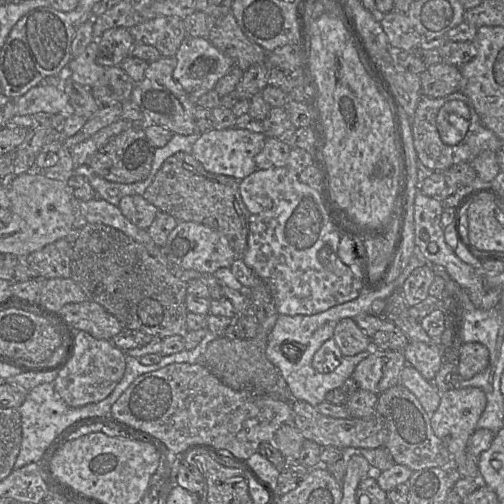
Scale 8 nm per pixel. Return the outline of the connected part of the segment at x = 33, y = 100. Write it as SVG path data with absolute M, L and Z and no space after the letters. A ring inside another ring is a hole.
M40 84L15 100L17 114L32 116L38 112L65 114L69 111L69 98L62 86Z

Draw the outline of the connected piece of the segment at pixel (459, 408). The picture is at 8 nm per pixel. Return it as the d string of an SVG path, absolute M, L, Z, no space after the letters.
M477 387L453 388L441 393L437 410L430 415L430 424L434 434L443 442L452 457L452 464L461 477L478 478L478 457L467 451L470 436L476 430L476 424L486 406L485 393Z

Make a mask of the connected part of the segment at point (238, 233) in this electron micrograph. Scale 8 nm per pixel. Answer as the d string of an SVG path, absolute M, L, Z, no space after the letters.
M178 152L168 157L145 190L143 197L159 211L170 214L178 221L193 221L218 231L235 251L237 257L242 257L245 253L249 232L249 212L239 192L239 181L225 175L207 172L191 153Z

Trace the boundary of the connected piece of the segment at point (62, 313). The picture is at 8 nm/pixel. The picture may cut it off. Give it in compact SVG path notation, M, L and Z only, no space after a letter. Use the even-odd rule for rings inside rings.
M92 300L65 304L57 313L73 330L85 331L96 339L111 340L123 330L112 314Z

